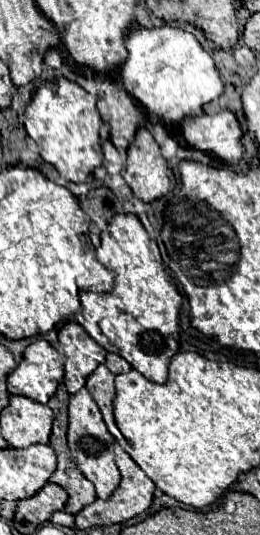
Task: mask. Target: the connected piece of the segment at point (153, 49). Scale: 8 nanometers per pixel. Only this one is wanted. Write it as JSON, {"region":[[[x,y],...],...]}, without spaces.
{"region":[[[178,26],[138,28],[126,36],[128,58],[122,66],[124,88],[146,108],[165,122],[178,122],[184,116],[200,116],[202,106],[222,96],[224,84],[212,56],[200,46],[194,34]]]}

